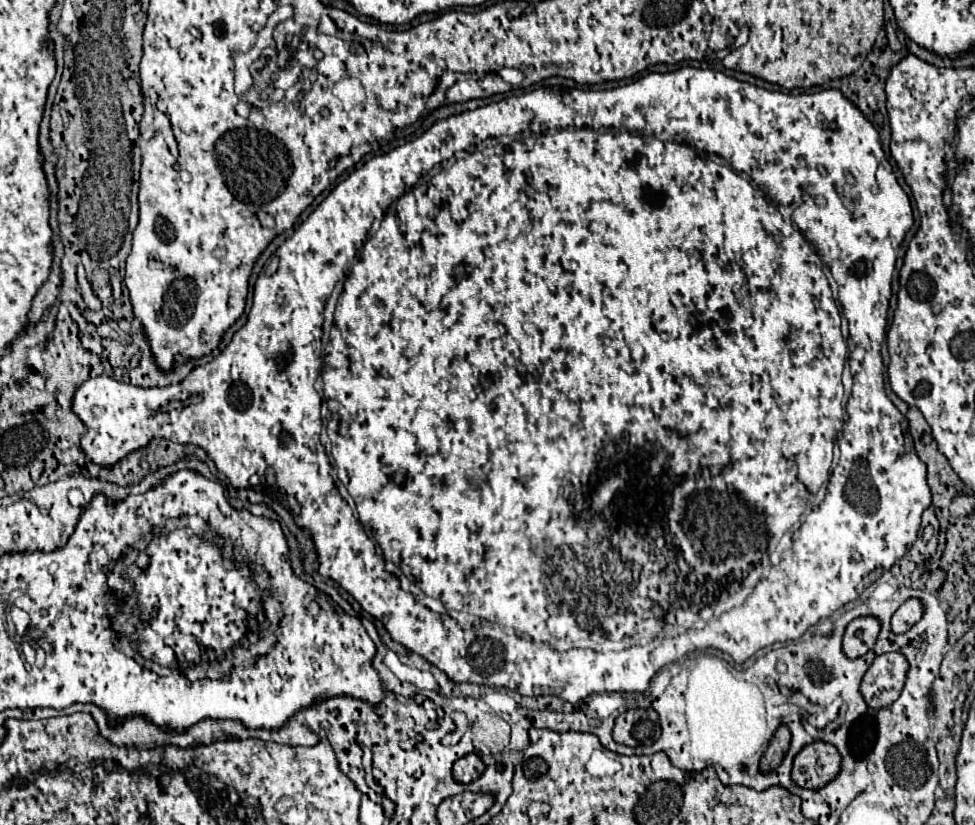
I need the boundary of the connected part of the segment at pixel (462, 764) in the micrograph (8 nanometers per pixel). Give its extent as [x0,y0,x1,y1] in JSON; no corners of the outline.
[454,754,484,784]

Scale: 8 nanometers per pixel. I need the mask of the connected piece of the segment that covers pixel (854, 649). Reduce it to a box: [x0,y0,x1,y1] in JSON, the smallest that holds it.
[844,616,880,658]

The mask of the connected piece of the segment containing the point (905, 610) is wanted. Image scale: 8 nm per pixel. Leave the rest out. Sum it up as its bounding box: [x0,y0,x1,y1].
[892,598,924,634]

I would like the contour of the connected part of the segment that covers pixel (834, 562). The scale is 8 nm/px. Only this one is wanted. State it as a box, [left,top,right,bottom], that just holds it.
[72,66,930,704]

